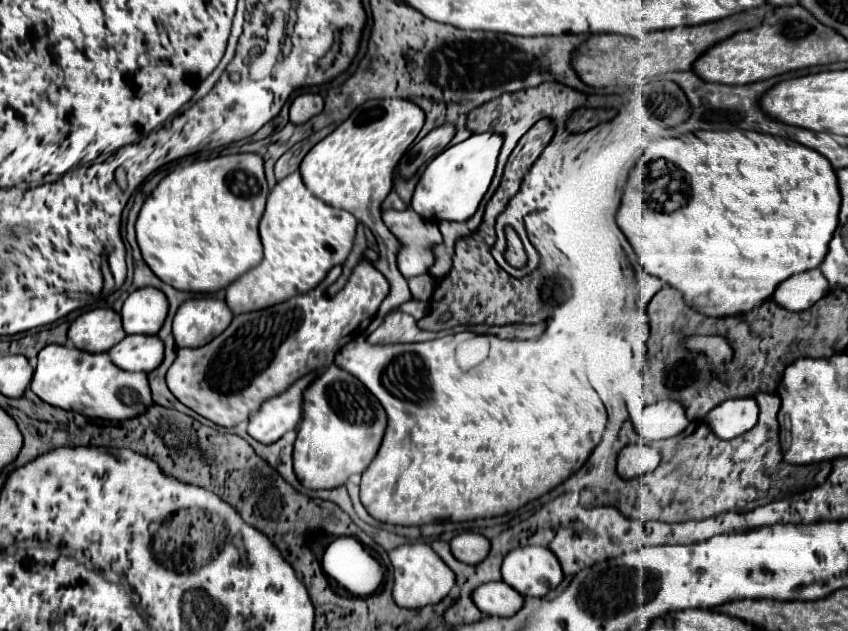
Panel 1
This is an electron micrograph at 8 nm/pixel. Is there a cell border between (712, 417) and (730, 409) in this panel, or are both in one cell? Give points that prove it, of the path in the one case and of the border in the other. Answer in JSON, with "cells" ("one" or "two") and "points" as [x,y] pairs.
{"cells":"one","points":[[721,413]]}

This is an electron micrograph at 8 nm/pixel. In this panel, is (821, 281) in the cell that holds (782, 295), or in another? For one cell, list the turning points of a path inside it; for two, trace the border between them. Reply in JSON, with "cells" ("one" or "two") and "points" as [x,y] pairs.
{"cells":"one","points":[[801,295]]}

